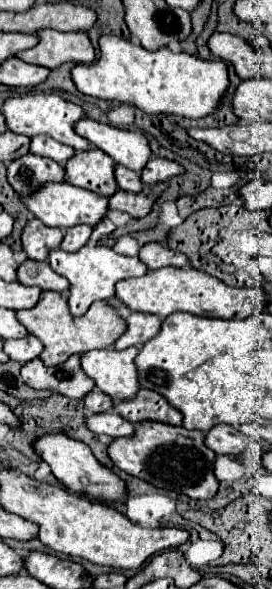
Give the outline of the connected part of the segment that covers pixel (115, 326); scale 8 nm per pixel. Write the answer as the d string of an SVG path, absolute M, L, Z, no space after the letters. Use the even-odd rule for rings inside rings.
M43 291L43 297L39 299L39 305L35 305L35 309L19 311L17 317L27 327L27 331L31 335L35 335L43 341L45 351L41 353L41 361L49 367L65 363L75 353L85 353L85 351L91 351L91 349L107 349L127 329L125 319L107 301L99 301L95 305L91 305L91 309L83 317L73 317L69 313L67 297L61 295L61 293L55 293L55 291Z

